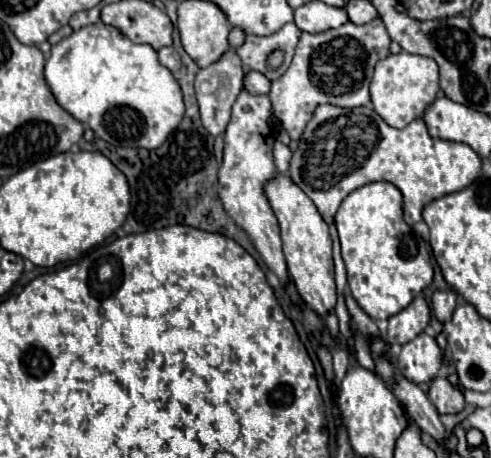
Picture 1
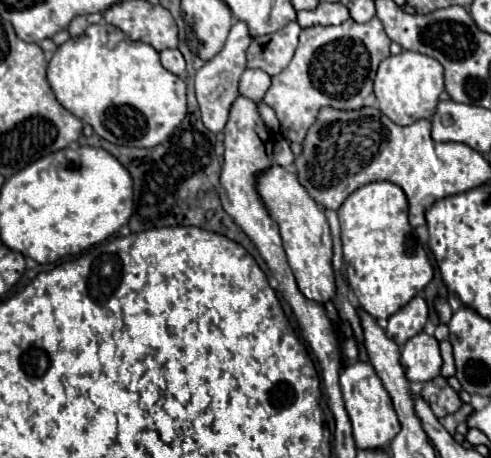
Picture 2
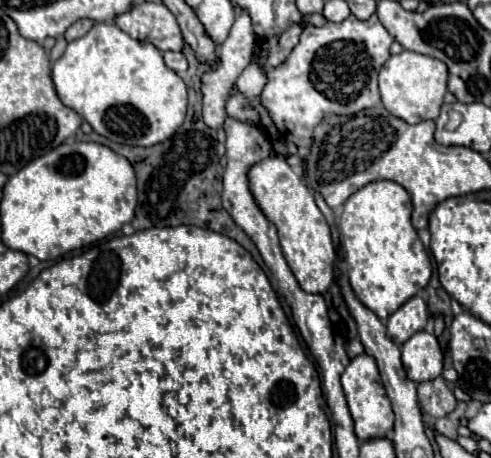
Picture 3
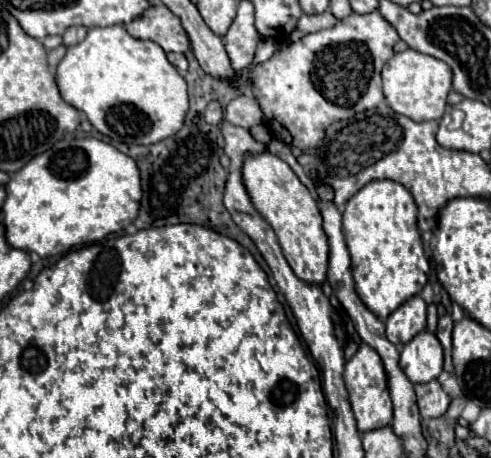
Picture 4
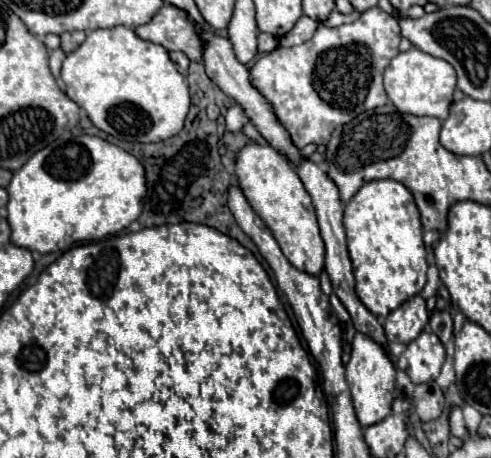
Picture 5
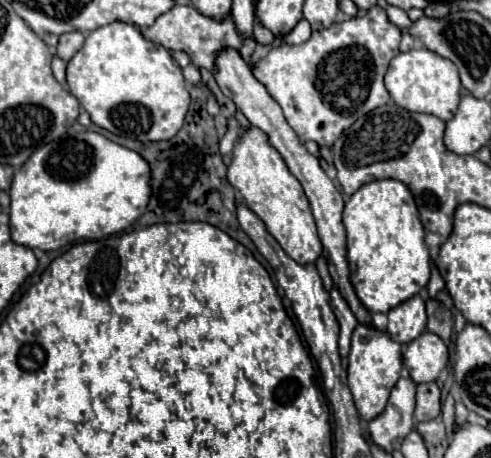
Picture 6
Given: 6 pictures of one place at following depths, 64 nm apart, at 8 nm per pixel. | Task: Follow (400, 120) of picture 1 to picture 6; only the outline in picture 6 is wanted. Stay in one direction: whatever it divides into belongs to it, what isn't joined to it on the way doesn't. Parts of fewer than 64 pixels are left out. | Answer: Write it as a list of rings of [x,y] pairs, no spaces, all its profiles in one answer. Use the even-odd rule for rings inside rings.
[[[414,48],[410,52],[398,54],[390,62],[384,82],[386,82],[386,88],[388,88],[390,96],[394,98],[394,102],[410,112],[434,114],[440,120],[448,122],[458,110],[460,90],[462,90],[458,68],[452,60],[442,58],[440,54],[436,54],[428,48]]]

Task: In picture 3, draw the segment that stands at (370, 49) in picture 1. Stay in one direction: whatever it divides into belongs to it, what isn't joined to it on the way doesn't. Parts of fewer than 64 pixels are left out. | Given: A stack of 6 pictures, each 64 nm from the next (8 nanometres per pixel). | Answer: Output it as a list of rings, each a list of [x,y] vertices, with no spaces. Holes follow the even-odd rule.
[[[350,14],[346,20],[338,24],[328,22],[322,28],[312,28],[312,26],[304,28],[300,34],[300,42],[294,46],[286,62],[274,68],[262,68],[268,82],[262,88],[260,102],[268,110],[268,116],[272,118],[280,136],[286,142],[292,142],[296,146],[310,146],[314,140],[312,132],[324,120],[324,116],[328,114],[350,116],[350,114],[356,114],[360,110],[380,104],[378,72],[382,64],[390,58],[392,42],[394,42],[392,34],[380,24],[376,14],[372,14],[368,20],[358,20],[356,16]]]

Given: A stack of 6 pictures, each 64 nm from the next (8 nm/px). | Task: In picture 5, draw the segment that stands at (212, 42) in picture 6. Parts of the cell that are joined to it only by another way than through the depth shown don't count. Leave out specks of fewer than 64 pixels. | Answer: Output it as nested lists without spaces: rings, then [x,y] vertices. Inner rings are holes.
[[[172,4],[164,6],[152,22],[134,28],[136,34],[148,42],[164,46],[170,50],[182,50],[192,62],[204,62],[202,50],[204,42],[200,40],[198,28],[186,10],[176,8]]]

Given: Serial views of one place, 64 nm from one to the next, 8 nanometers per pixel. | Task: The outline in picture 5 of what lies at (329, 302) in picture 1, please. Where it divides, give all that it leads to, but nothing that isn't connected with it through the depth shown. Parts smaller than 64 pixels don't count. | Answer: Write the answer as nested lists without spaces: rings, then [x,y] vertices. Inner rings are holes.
[[[250,142],[236,154],[234,178],[254,212],[270,228],[284,256],[296,264],[296,268],[318,274],[324,268],[324,242],[316,224],[312,200],[308,200],[308,192],[304,192],[304,186],[296,172],[292,172],[288,160],[270,146]]]

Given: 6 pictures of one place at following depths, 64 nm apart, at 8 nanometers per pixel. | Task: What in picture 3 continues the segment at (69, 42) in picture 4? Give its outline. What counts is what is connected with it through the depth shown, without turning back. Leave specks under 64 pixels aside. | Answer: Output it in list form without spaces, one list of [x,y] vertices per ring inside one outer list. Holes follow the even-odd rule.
[[[78,20],[76,24],[72,24],[72,26],[64,32],[66,42],[72,42],[72,40],[76,40],[76,38],[82,38],[92,26],[94,26],[92,20]]]

